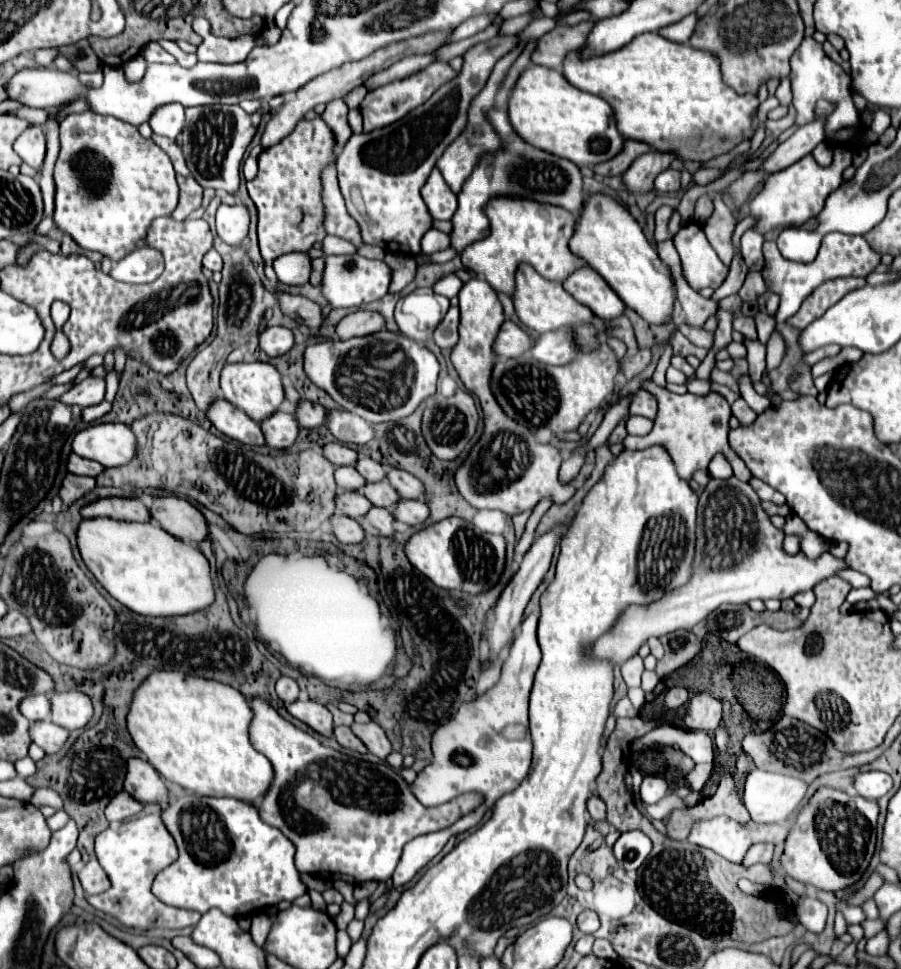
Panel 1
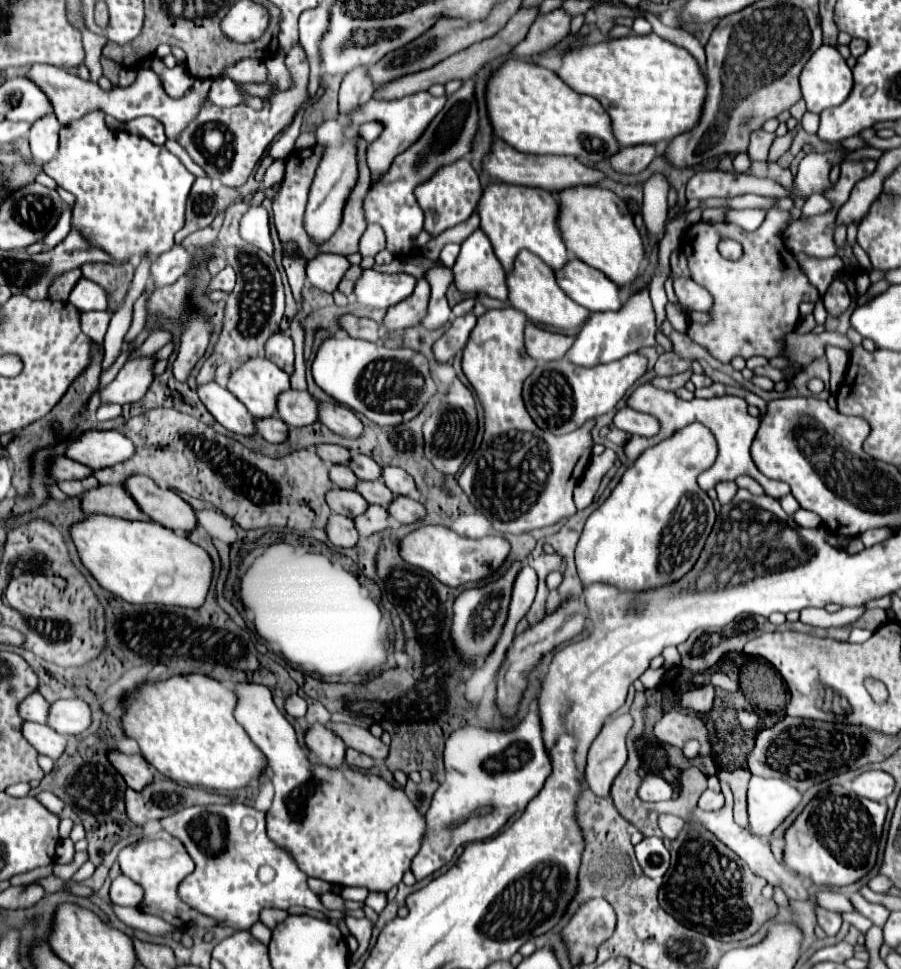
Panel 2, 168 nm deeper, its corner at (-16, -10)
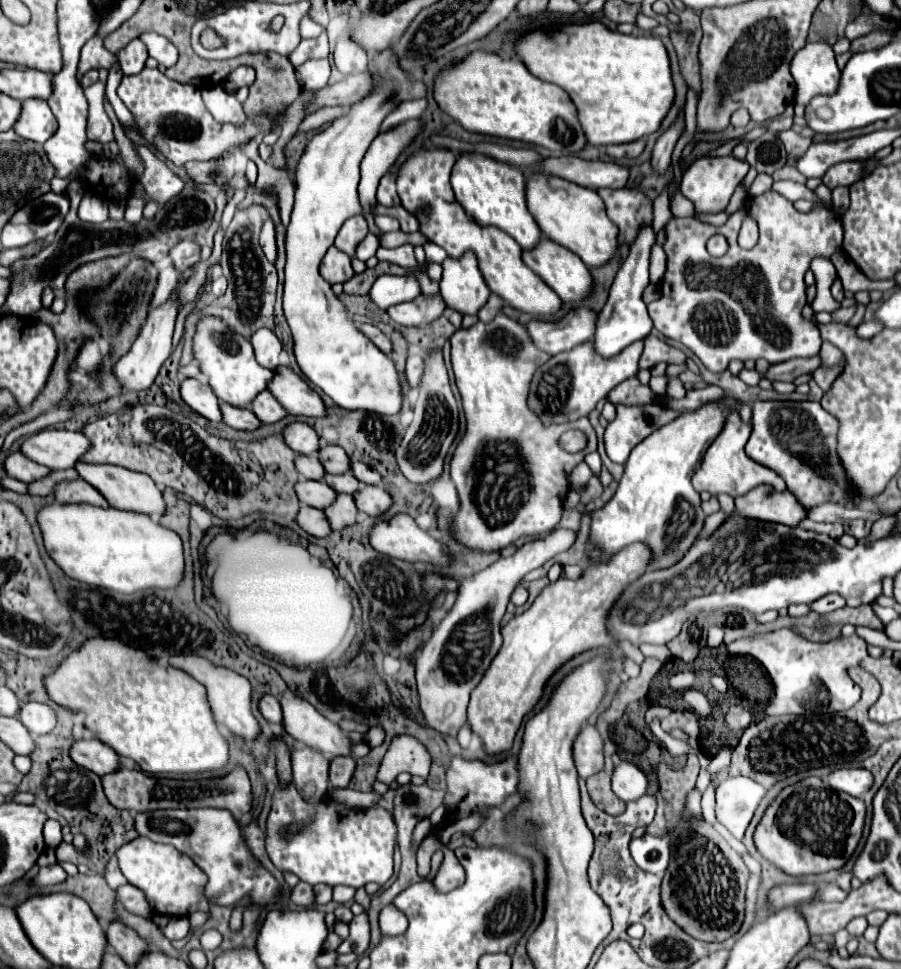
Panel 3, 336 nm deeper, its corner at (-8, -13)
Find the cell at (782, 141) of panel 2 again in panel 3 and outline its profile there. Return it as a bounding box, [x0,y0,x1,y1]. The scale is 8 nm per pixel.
[748,173,772,195]

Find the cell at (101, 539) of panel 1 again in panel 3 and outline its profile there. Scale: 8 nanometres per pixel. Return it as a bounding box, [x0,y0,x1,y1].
[38,503,184,595]

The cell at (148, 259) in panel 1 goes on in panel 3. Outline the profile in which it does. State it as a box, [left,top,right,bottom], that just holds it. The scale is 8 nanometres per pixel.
[168,239,200,273]

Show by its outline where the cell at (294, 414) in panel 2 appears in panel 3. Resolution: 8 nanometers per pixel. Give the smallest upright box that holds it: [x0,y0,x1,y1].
[252,391,288,423]

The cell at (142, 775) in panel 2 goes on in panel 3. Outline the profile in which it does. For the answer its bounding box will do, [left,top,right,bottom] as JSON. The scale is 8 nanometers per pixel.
[70,739,122,777]

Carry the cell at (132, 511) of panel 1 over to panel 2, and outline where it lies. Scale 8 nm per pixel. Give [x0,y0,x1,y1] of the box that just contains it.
[80,486,148,520]

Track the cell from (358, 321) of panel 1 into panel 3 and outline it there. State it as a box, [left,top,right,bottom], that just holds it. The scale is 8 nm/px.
[388,295,446,327]

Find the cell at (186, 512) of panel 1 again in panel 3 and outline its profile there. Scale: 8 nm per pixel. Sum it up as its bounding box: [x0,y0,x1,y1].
[76,463,166,517]

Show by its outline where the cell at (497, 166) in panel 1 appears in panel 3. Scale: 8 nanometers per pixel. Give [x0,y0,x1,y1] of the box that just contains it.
[440,251,490,315]

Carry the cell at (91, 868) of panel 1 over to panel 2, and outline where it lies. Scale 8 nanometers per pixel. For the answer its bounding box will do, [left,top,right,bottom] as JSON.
[110,876,144,906]

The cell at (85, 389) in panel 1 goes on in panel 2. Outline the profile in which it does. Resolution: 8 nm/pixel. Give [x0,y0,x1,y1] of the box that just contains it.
[102,356,158,404]

